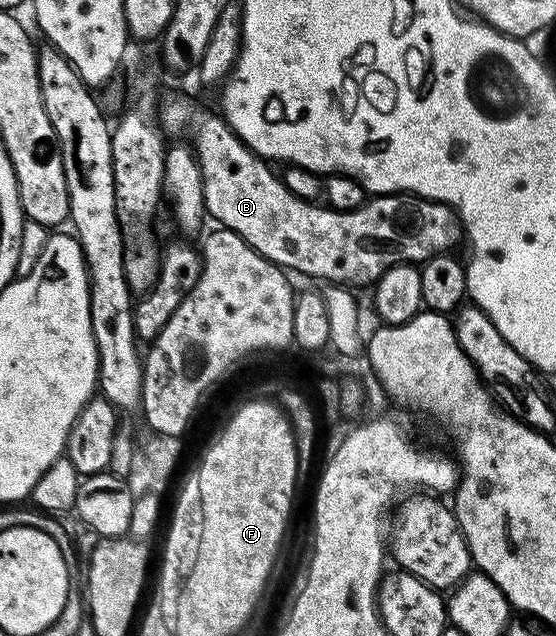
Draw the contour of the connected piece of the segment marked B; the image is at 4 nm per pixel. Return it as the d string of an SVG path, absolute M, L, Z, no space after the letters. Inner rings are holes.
M178 94L175 98L166 98L157 103L156 106L156 121L163 133L163 135L171 136L170 134L178 134L174 136L184 136L180 134L190 133L189 141L192 143L194 155L198 157L198 167L202 173L202 183L204 184L204 204L206 205L206 213L212 219L215 218L219 227L236 232L242 237L248 245L256 252L260 252L260 256L270 259L276 265L285 268L287 271L293 272L295 270L298 274L307 274L310 278L323 278L323 283L326 284L341 284L347 288L355 288L354 286L366 286L377 283L378 279L384 276L384 272L388 272L388 268L398 266L401 262L408 262L411 264L421 264L429 260L434 254L449 254L455 249L454 245L464 238L464 231L462 228L462 221L458 219L458 214L452 207L447 206L445 202L434 202L430 198L416 198L409 193L404 194L384 194L381 196L371 197L366 200L362 206L356 207L350 211L340 211L331 209L329 205L319 204L317 201L306 201L296 196L286 187L283 179L278 174L274 175L270 171L271 163L267 159L261 158L259 154L251 152L242 141L239 140L238 134L231 129L230 125L226 123L225 118L221 113L210 110L201 110L192 99L186 94Z

